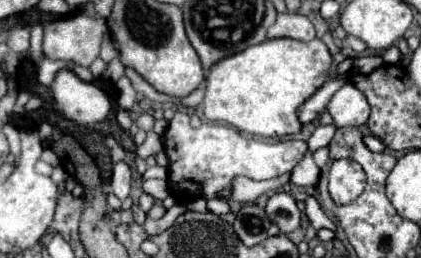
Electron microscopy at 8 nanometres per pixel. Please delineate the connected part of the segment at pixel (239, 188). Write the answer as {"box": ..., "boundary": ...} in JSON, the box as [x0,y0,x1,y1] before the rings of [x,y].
{"box":[231,173,289,203],"boundary":[[[289,173],[281,175],[277,179],[269,179],[269,181],[253,181],[247,177],[235,177],[231,181],[231,199],[239,201],[239,203],[253,203],[259,195],[263,195],[267,191],[275,191],[283,183],[289,183]]]}

